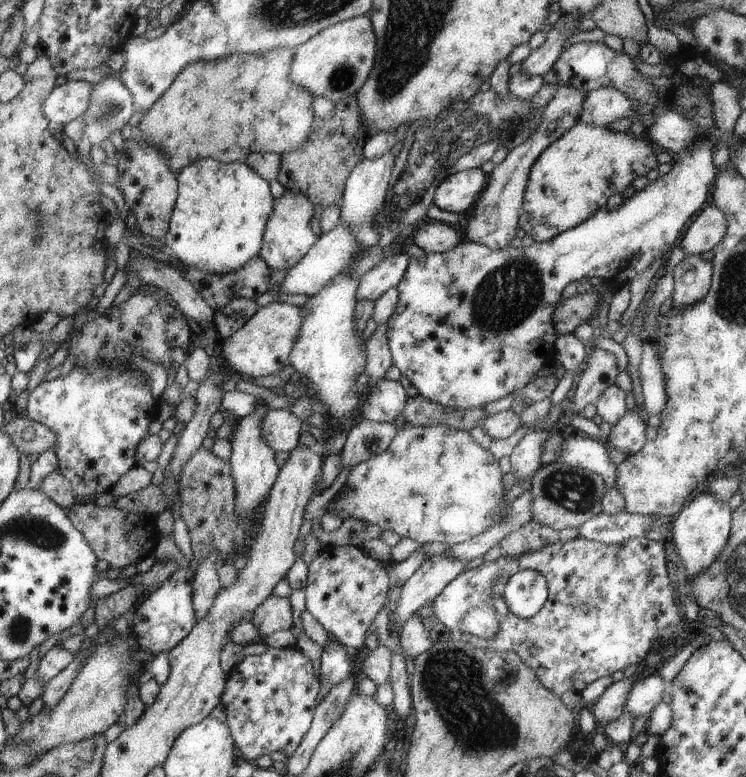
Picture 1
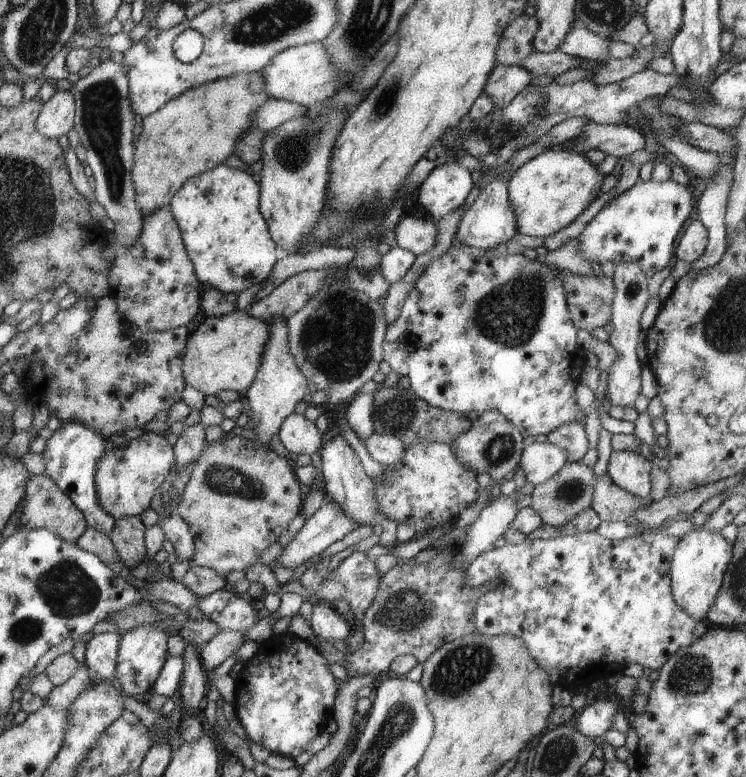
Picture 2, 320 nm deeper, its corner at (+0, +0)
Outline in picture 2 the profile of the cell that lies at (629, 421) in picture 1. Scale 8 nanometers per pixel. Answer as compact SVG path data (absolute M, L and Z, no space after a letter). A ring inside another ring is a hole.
M638 451L612 452L607 466L609 477L626 492L643 500L649 499L652 488L650 472L654 462Z

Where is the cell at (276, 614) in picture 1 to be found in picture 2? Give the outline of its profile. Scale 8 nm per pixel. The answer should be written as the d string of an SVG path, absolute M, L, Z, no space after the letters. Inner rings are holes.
M218 631L218 634L199 648L199 659L205 668L205 672L210 675L228 656L233 656L235 652L244 644L244 634L247 631Z

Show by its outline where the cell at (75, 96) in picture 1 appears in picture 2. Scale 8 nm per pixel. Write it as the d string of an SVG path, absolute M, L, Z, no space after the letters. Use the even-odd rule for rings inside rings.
M56 90L52 98L43 105L35 127L45 137L58 139L75 126L75 98L72 95L72 91Z

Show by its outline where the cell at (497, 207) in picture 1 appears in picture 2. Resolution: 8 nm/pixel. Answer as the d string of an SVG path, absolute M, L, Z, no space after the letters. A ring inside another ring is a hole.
M495 177L486 187L481 187L480 196L477 196L474 204L461 216L455 236L460 244L487 251L497 244L510 240L518 233L515 212L509 201L507 182L500 177Z

